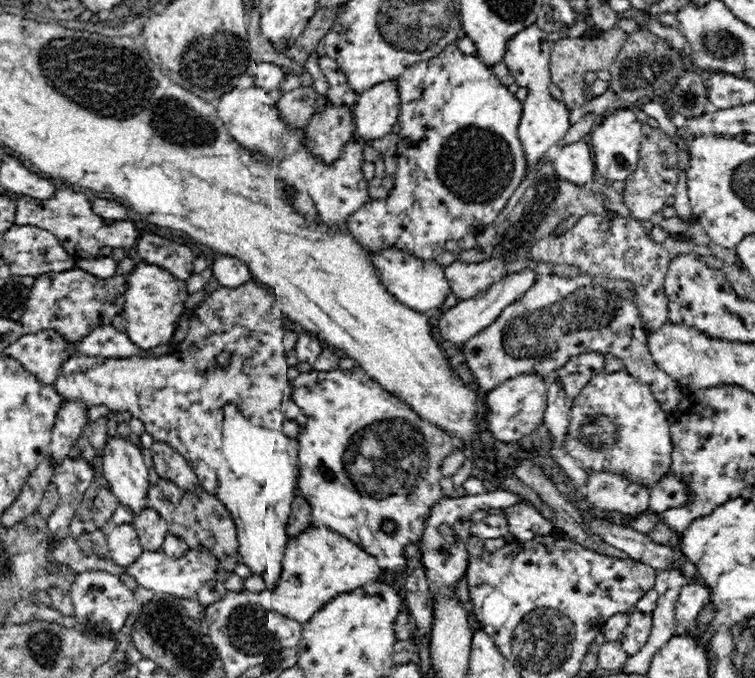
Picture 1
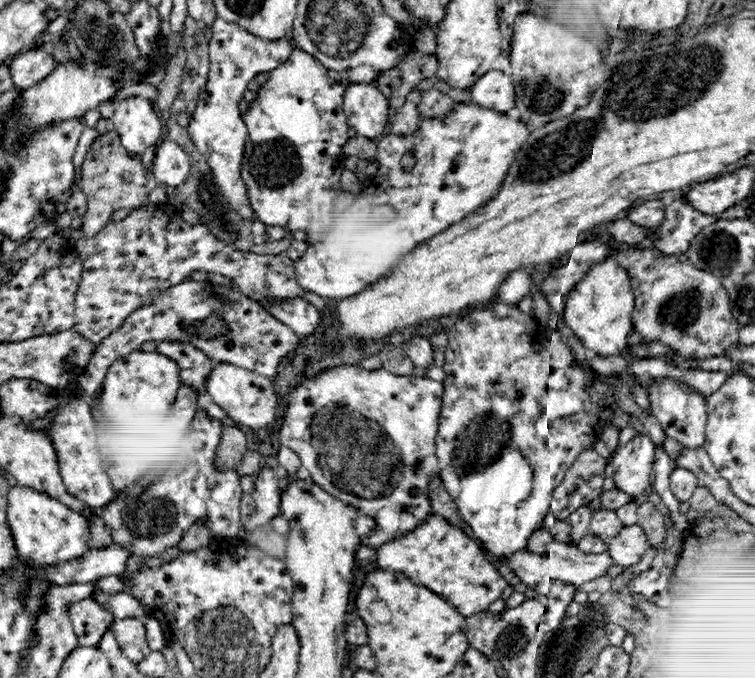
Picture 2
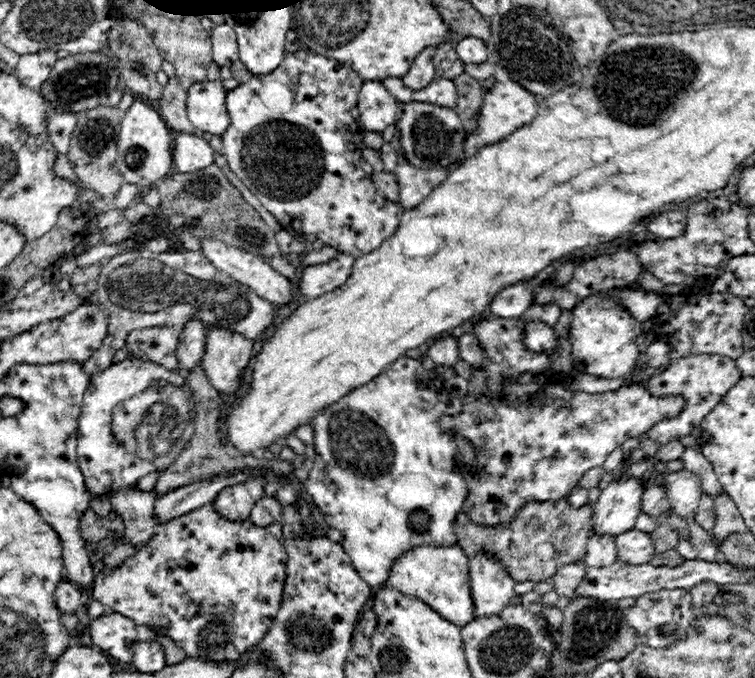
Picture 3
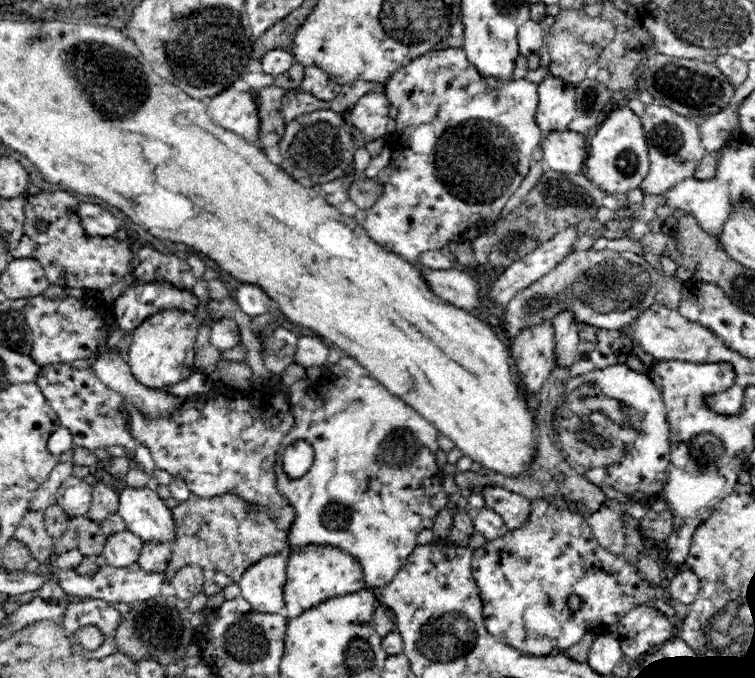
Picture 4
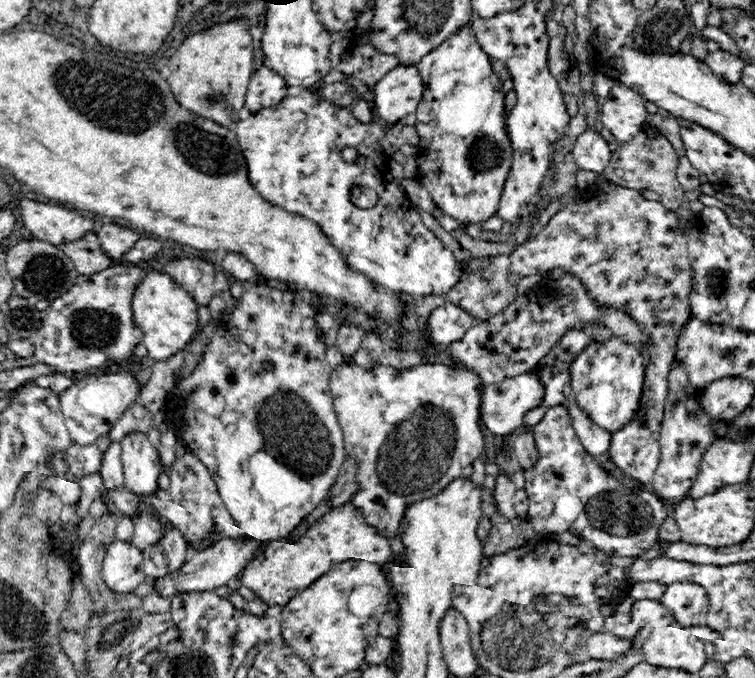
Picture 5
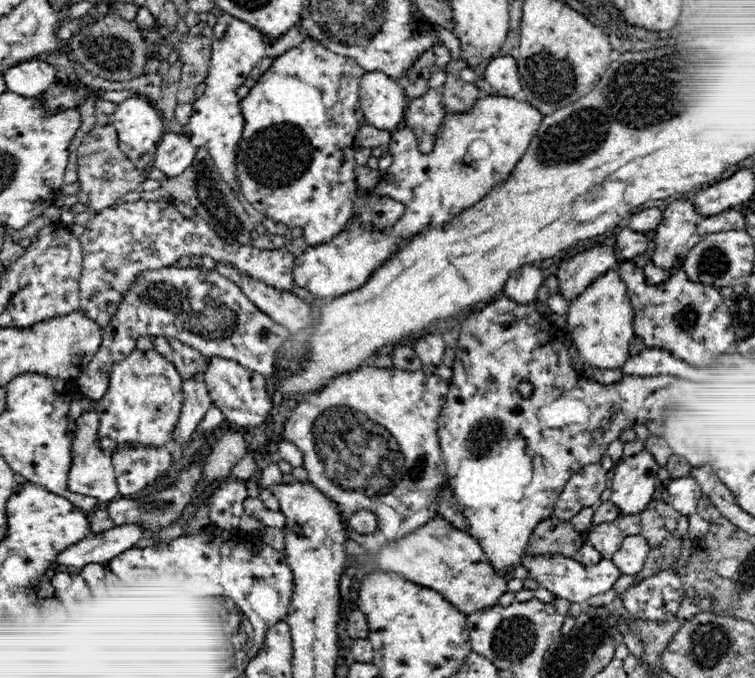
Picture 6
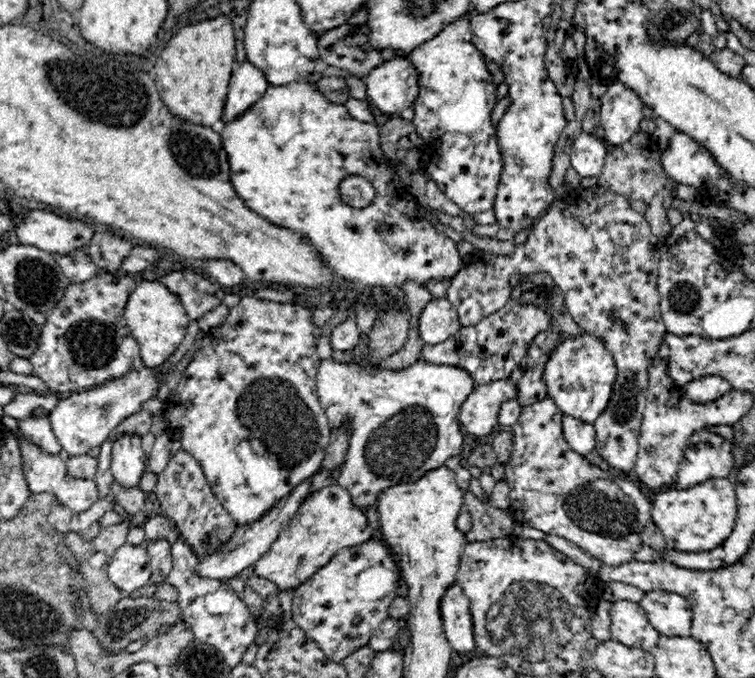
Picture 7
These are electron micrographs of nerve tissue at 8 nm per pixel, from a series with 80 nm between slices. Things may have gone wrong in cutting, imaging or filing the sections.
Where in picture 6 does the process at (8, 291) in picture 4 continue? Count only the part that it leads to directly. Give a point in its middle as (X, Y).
(724, 258)

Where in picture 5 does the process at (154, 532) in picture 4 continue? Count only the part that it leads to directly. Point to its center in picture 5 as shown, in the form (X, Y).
(141, 465)

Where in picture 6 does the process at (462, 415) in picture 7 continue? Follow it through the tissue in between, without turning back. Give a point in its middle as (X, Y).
(242, 396)

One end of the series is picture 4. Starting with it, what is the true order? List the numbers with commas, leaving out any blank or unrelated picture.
4, 3, 1, 6, 2, 5, 7

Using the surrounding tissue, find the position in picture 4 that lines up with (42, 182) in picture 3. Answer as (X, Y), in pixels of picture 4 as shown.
(716, 184)

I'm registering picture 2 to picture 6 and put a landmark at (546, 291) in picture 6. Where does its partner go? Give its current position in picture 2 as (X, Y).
(535, 301)

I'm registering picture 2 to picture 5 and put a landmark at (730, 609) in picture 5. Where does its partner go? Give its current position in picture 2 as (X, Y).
(54, 629)

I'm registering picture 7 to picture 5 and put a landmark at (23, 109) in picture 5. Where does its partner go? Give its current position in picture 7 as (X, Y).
(13, 105)

